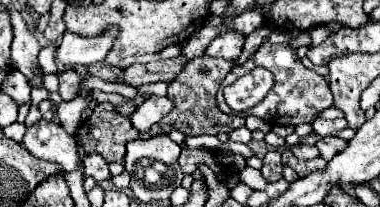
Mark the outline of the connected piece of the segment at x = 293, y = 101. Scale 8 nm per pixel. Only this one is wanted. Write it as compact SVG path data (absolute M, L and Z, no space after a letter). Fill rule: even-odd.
M265 42L259 52L261 52L259 56L253 56L245 64L235 66L227 74L227 78L223 80L223 86L231 84L231 80L241 78L243 74L247 74L249 70L253 70L255 66L261 64L263 68L267 68L269 72L273 72L273 88L269 90L269 94L257 106L253 106L247 112L233 112L227 106L225 98L223 98L223 92L219 90L217 92L217 106L219 106L221 112L225 112L225 114L239 114L239 116L253 114L253 116L263 118L271 126L275 126L275 124L281 124L281 126L297 126L297 124L303 124L303 122L313 122L315 116L317 116L317 112L333 106L333 96L331 96L331 90L329 90L329 84L325 82L325 78L319 76L317 72L305 68L303 62L299 60L299 56L295 54L295 50L289 44L271 44L271 42ZM285 120L299 120L299 122L295 124L295 122L285 122Z

